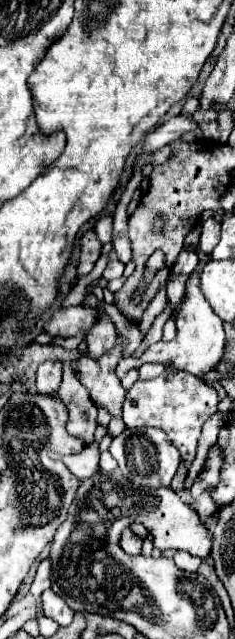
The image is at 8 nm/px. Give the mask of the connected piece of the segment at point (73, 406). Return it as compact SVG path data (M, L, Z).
M63 365L63 383L59 389L59 399L69 411L67 431L83 439L85 445L89 445L97 427L97 407L91 403L89 393L67 365Z

